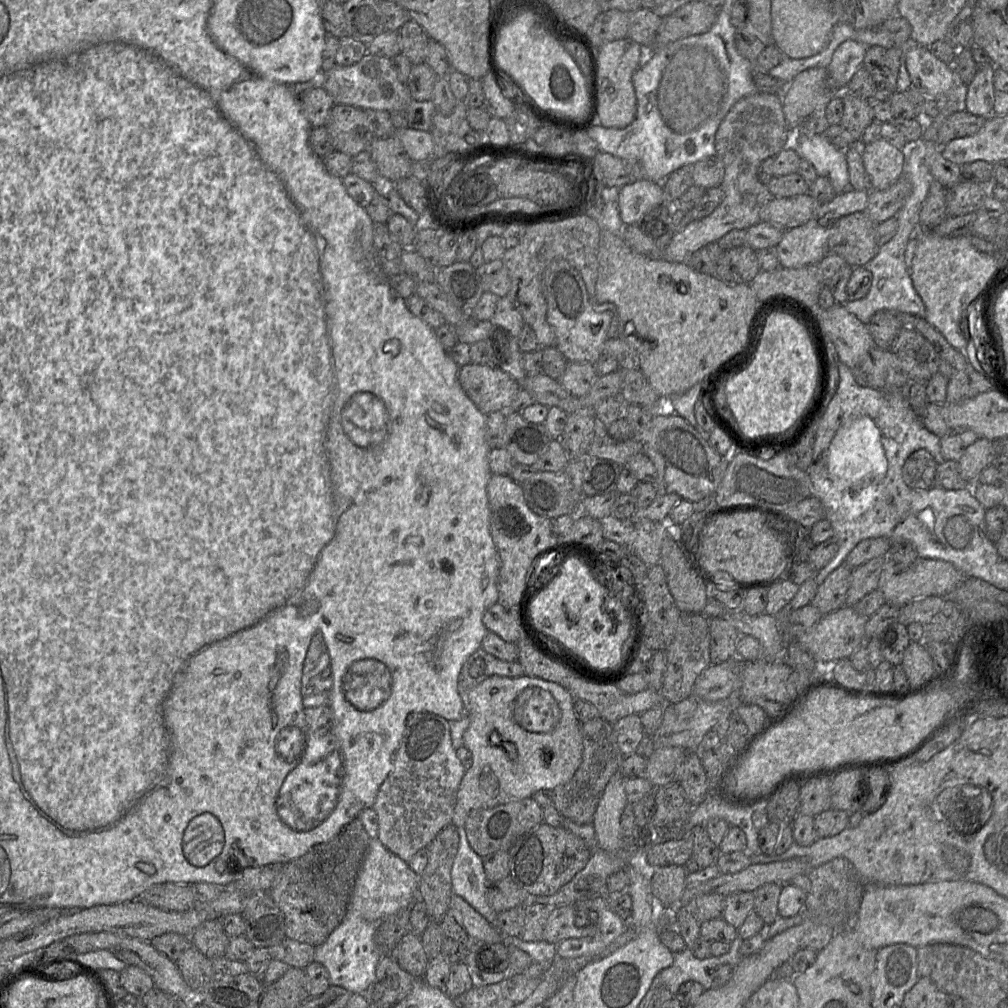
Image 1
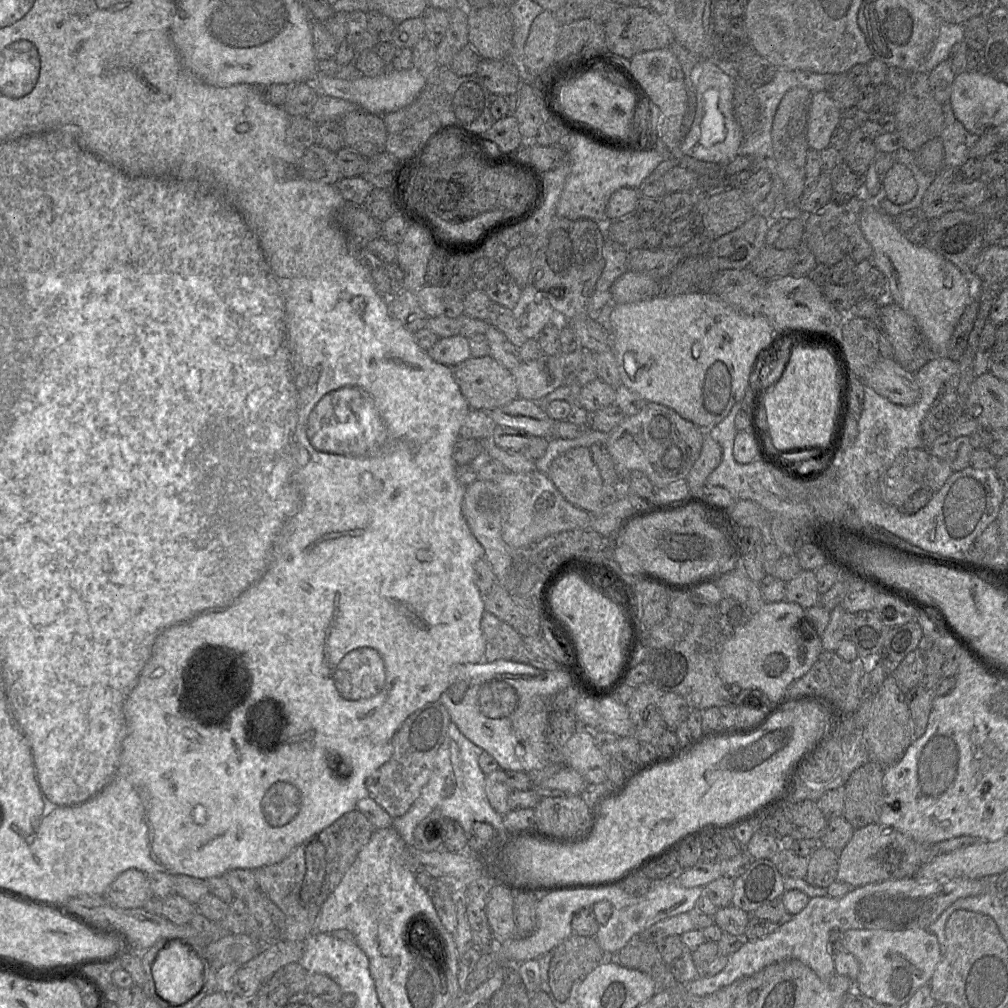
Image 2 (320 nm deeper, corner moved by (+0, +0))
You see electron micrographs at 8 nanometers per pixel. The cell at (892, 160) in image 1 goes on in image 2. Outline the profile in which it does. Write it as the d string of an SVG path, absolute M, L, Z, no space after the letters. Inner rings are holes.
M894 162L882 179L882 195L896 205L910 202L917 193L917 182L910 169Z

